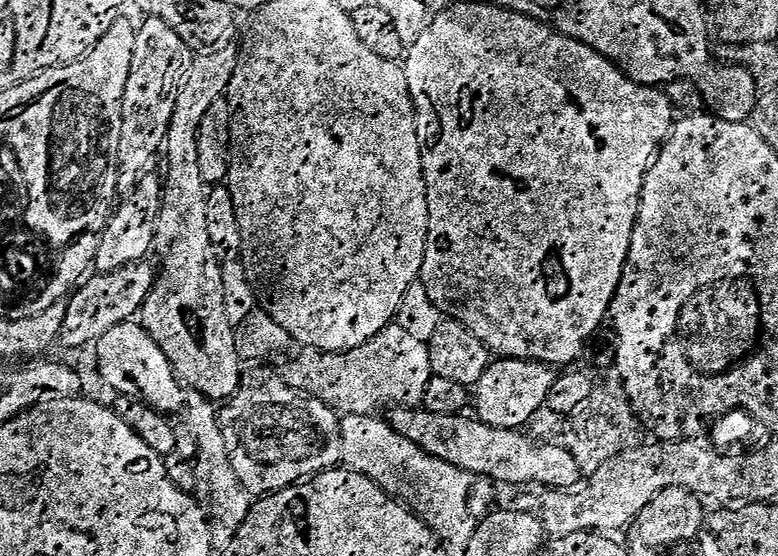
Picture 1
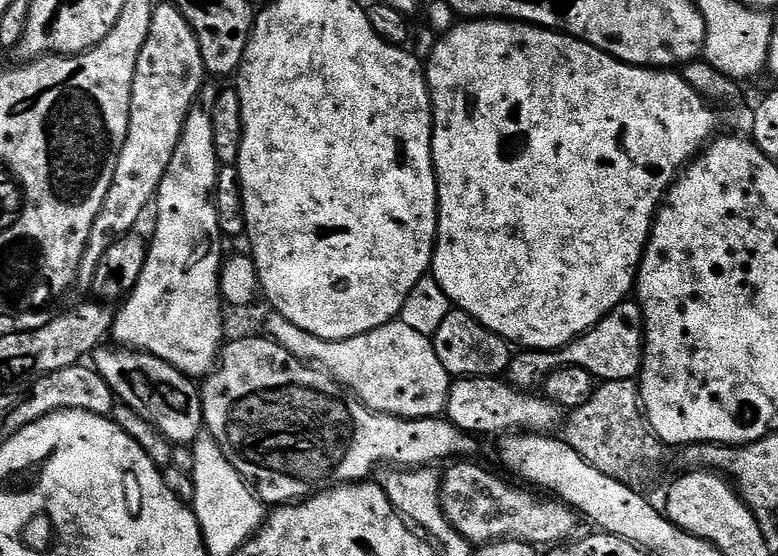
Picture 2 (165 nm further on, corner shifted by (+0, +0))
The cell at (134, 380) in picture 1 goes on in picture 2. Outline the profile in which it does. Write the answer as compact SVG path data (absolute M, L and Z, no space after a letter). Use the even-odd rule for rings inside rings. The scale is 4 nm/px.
M108 347L96 349L94 367L102 378L106 378L117 401L142 414L142 418L146 418L146 422L154 425L173 445L191 445L205 427L204 404L200 401L201 389L197 381L147 352Z

